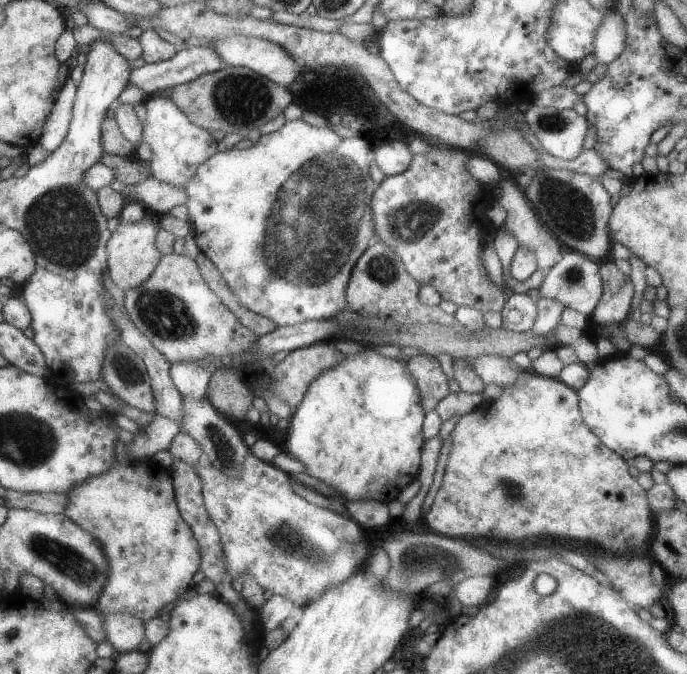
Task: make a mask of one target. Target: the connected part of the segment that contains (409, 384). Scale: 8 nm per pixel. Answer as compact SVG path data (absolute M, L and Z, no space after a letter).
M363 345L363 352L345 354L337 366L323 370L307 386L303 400L289 419L290 439L285 446L288 454L303 464L308 476L321 480L343 501L373 500L386 504L417 479L425 441L422 436L423 418L419 390L406 364L381 356L374 347Z

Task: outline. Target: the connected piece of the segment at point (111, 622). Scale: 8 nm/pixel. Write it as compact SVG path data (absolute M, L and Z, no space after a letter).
M121 612L98 613L106 641L113 647L115 655L138 651L137 646L145 639L143 621Z

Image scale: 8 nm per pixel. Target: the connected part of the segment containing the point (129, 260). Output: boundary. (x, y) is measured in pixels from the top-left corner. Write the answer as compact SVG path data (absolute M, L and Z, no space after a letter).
M147 214L139 222L120 222L117 228L111 232L111 236L106 243L106 270L117 288L125 291L133 288L133 286L139 286L155 270L161 256L161 252L155 248L155 238L158 230L158 219Z

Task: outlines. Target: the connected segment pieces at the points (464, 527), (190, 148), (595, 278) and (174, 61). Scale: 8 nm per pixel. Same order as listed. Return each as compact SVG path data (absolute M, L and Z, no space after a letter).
M532 370L526 372L521 382L509 388L501 388L501 394L491 402L484 402L471 413L461 415L455 422L455 426L450 433L451 451L448 456L448 464L445 465L443 481L434 503L431 504L429 512L425 514L424 520L431 532L447 536L448 538L471 540L497 540L497 542L507 543L527 543L527 538L539 538L539 536L549 536L549 538L560 538L562 540L576 540L585 544L593 544L604 552L615 554L615 556L631 556L631 554L644 555L648 549L648 543L652 538L654 515L649 508L646 492L636 482L629 470L629 464L617 456L598 440L595 434L583 423L578 408L578 396L569 386L563 384L558 379L536 374Z
M154 96L145 102L144 107L145 118L140 120L140 123L142 142L145 142L151 150L151 161L149 161L151 177L185 189L187 182L195 176L197 166L216 152L217 143L209 136L209 131L191 124L170 99Z
M564 249L556 264L545 272L538 290L541 298L554 299L563 308L569 308L589 317L602 294L602 282L599 276L599 262L581 252Z
M211 47L177 49L176 54L164 62L145 64L141 68L129 70L127 82L137 86L143 94L153 96L226 67L221 63L221 58L215 56L215 50L211 50Z

